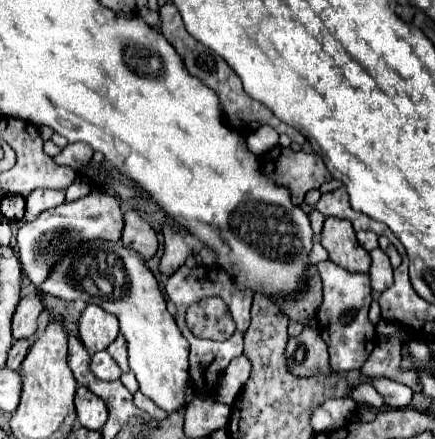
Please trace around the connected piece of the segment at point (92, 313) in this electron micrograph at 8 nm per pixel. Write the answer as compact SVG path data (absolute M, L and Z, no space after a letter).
M95 305L85 307L79 319L79 339L83 341L85 349L91 355L107 349L117 335L119 335L119 321L115 319L115 315Z

